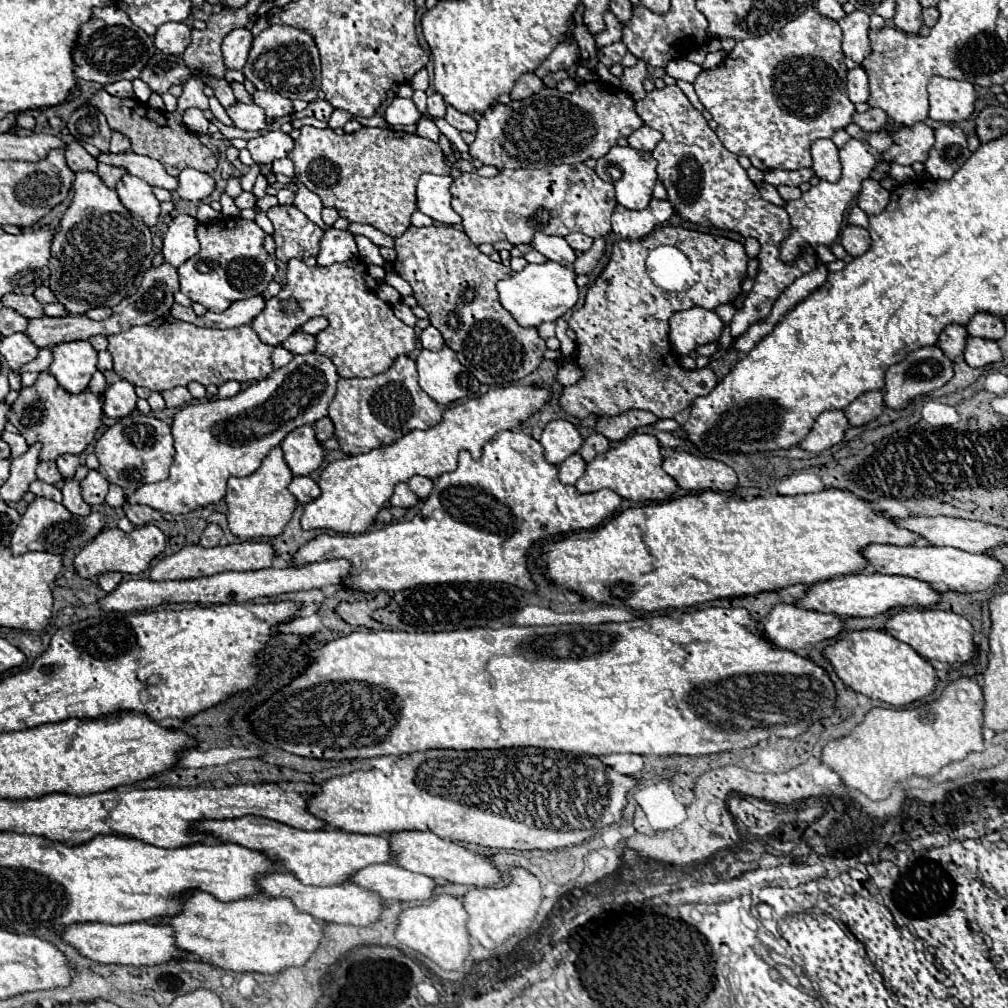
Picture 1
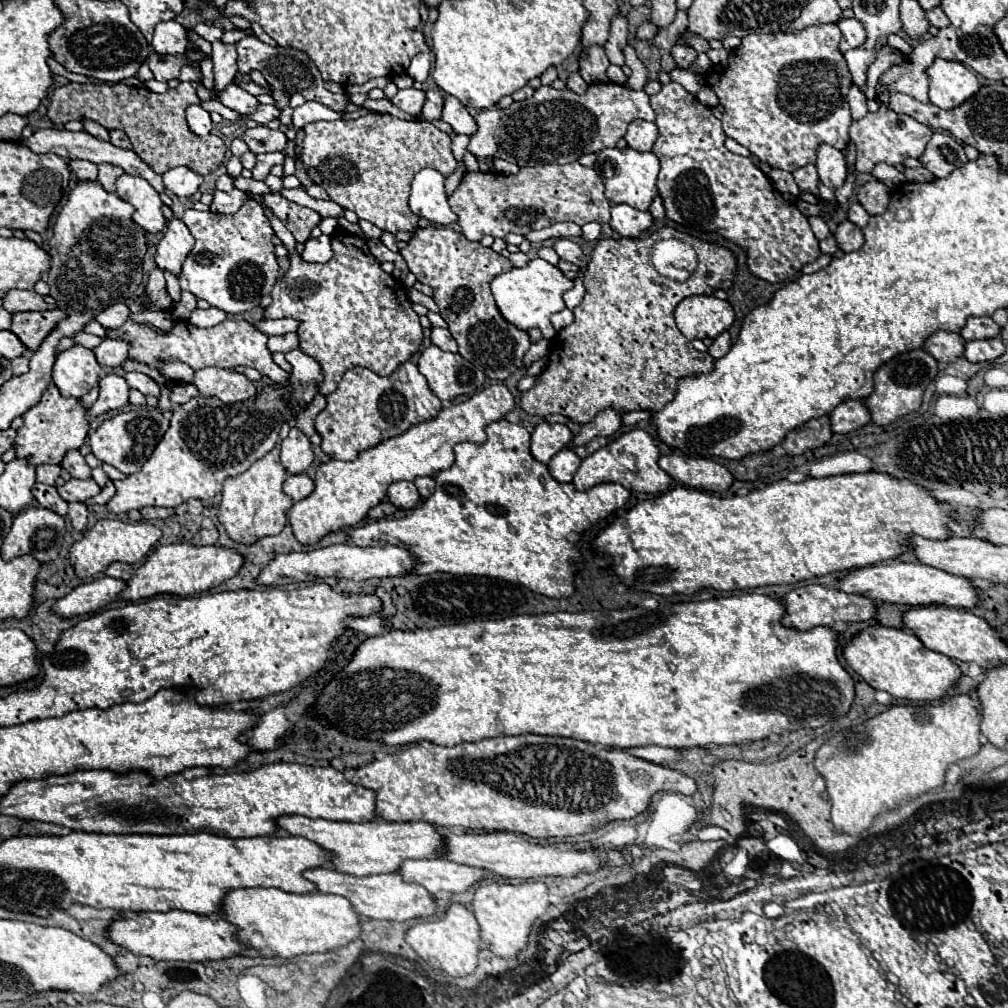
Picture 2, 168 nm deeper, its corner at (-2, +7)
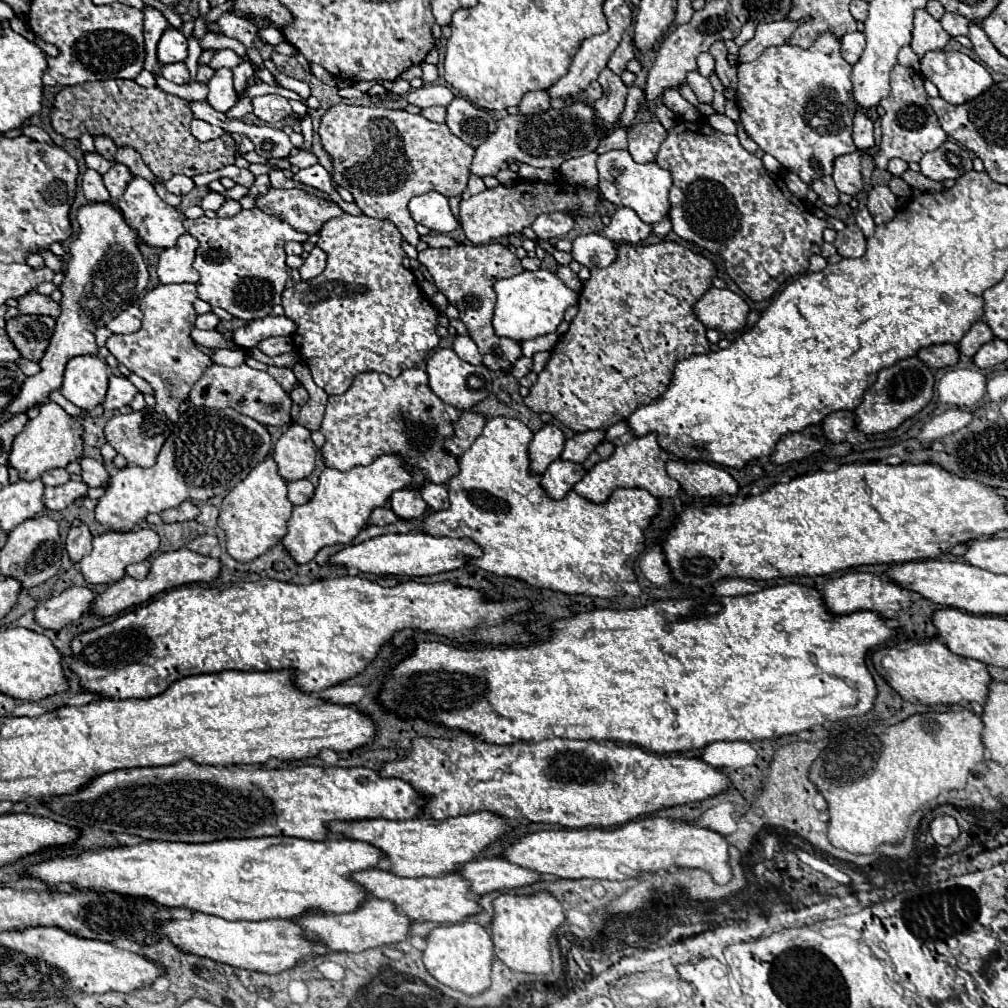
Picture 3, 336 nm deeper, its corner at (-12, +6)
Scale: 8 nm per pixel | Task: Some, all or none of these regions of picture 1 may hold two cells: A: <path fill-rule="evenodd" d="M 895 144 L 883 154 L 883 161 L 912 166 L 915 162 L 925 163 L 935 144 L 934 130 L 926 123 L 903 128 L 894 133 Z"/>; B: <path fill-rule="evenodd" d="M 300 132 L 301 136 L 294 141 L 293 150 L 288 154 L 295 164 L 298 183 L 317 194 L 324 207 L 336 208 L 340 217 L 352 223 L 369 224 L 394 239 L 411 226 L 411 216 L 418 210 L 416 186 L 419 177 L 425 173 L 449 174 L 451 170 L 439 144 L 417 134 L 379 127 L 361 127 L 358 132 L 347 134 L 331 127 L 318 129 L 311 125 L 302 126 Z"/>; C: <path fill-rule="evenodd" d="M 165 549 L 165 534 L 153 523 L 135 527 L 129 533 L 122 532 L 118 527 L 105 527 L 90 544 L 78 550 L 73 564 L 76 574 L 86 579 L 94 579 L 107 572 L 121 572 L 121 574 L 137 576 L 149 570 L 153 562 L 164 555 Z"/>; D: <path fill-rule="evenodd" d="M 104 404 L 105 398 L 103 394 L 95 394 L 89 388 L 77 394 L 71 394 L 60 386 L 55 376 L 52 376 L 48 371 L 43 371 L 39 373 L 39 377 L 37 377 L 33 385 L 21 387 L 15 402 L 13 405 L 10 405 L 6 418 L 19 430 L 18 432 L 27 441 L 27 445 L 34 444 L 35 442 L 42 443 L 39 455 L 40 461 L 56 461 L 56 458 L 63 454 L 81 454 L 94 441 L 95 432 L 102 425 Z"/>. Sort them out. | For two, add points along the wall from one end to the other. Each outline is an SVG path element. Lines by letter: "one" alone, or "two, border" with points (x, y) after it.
A: one
B: one
C: one
D: one

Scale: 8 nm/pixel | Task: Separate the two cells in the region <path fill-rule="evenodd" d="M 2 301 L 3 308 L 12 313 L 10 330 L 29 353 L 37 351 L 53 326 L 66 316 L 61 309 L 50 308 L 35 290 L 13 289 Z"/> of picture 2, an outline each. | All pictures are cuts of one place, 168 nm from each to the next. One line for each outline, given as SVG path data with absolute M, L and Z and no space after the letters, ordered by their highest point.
M13 289L2 300L2 306L9 313L47 311L50 305L35 290Z
M56 307L40 312L19 312L12 314L12 333L17 335L29 353L37 351L53 326L65 318L65 312Z

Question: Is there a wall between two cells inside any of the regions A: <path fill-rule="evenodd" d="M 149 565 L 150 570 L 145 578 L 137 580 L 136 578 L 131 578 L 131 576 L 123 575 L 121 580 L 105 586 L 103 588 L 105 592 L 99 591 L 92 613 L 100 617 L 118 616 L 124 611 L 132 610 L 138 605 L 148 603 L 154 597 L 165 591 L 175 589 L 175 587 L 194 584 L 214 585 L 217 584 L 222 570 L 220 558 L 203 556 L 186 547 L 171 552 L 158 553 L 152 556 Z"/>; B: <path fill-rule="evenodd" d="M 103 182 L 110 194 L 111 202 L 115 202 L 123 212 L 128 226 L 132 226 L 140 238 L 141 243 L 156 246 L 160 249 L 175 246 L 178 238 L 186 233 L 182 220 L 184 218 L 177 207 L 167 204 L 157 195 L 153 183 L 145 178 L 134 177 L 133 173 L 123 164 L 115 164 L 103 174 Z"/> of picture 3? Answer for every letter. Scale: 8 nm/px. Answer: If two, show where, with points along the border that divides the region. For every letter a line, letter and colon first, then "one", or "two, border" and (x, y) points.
A: one
B: two, border (133, 176), (126, 184), (122, 196), (115, 202)

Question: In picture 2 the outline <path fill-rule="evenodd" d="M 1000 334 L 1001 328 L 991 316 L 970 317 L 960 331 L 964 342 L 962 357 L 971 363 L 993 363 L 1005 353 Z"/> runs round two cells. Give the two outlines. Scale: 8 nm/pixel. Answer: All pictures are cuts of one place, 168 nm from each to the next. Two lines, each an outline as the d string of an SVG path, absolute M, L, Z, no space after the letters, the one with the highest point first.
M991 316L970 317L960 331L963 342L998 338L1000 334L1001 328L993 321Z
M1001 338L971 340L964 342L963 356L971 363L993 363L1005 353L1005 346Z

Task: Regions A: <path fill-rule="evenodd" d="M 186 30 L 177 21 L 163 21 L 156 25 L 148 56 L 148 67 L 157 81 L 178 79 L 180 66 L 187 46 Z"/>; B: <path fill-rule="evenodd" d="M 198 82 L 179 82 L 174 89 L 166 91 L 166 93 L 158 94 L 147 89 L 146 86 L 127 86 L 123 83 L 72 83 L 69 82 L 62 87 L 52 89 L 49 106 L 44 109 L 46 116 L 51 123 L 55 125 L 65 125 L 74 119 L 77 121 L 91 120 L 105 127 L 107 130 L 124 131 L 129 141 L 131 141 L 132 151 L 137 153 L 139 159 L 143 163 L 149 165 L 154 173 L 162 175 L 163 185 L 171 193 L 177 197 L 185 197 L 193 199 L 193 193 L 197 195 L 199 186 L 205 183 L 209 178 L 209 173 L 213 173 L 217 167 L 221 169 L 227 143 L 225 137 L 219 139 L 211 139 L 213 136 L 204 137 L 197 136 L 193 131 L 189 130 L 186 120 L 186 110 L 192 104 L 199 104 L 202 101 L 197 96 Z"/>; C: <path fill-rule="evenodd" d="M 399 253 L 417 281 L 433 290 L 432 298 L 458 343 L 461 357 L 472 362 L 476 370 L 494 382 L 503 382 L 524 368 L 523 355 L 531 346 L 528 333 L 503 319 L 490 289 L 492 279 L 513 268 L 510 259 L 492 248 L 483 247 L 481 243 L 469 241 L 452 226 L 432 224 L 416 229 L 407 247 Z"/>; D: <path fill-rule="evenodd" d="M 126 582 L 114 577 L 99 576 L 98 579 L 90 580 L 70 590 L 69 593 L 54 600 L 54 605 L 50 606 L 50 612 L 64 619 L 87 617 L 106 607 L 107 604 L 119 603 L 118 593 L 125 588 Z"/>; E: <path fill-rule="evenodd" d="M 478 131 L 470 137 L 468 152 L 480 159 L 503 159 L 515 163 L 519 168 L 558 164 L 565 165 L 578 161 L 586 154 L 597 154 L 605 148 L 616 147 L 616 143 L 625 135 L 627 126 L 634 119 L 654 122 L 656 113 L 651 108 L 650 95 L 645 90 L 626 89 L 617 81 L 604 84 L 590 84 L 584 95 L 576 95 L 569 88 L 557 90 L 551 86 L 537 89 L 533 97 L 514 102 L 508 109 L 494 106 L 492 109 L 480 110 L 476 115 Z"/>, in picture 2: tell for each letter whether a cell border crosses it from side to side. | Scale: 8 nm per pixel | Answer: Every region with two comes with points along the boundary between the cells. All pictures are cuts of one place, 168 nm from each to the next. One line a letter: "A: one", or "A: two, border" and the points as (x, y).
A: two, border (151, 51), (166, 54), (181, 57)
B: two, border (161, 174), (169, 168), (181, 165), (198, 172), (205, 178)
C: one
D: one
E: one

